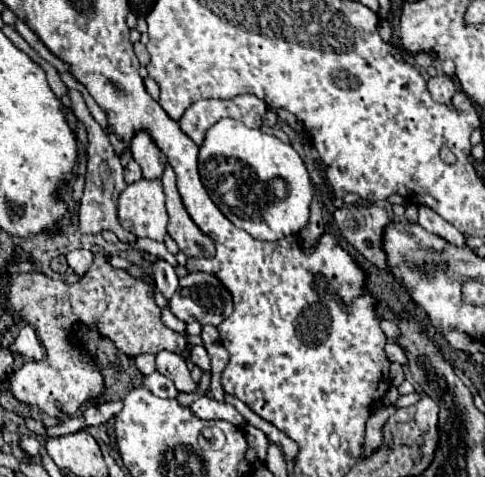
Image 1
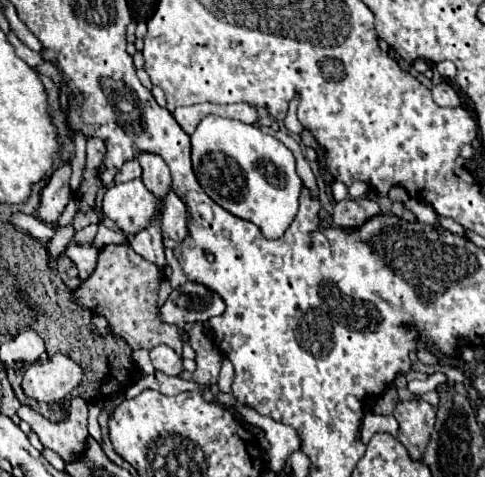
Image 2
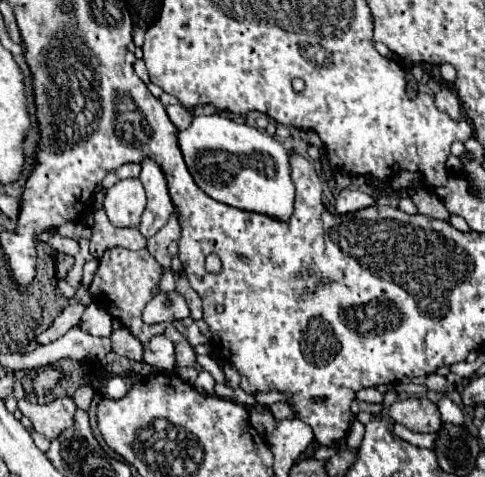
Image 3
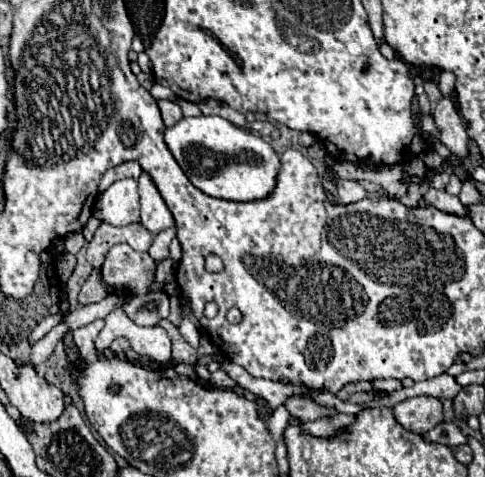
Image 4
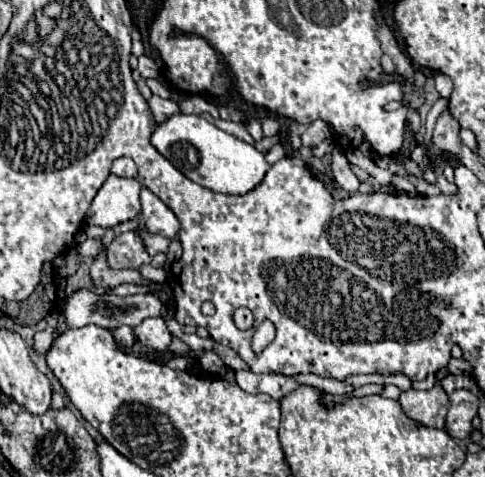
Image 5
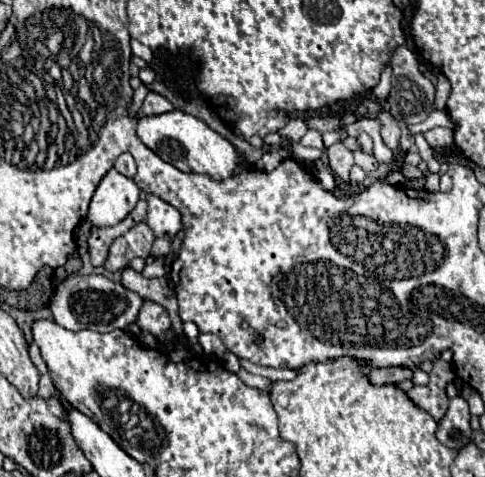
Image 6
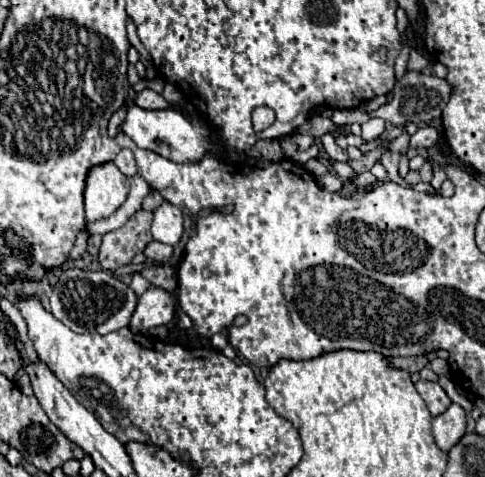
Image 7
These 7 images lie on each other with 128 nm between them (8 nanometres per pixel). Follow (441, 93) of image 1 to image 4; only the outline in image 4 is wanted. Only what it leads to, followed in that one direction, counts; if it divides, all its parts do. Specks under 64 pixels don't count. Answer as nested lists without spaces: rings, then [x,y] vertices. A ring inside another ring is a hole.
[[[444,96],[440,98],[436,110],[434,110],[434,120],[436,126],[440,128],[440,142],[448,146],[456,156],[466,156],[468,154],[468,134],[466,134],[466,124],[460,118],[456,104],[452,98]]]

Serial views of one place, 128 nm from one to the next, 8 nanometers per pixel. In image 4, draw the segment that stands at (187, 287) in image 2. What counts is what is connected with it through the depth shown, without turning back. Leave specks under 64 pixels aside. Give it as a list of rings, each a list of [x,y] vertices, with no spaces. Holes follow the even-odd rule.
[[[150,292],[146,296],[130,296],[124,312],[138,326],[156,326],[170,314],[170,298],[166,292]]]

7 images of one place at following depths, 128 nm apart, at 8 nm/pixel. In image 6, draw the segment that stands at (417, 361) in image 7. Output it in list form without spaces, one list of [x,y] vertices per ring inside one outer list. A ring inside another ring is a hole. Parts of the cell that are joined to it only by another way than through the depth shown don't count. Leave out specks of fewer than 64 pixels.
[[[382,368],[370,374],[370,384],[374,386],[386,386],[386,384],[398,384],[402,380],[412,378],[412,370],[406,368]]]

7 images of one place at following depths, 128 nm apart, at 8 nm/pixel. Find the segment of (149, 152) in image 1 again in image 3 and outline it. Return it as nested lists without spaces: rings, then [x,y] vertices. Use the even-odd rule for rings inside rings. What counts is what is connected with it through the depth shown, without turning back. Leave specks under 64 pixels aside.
[[[152,158],[142,160],[140,182],[146,190],[148,204],[146,204],[146,210],[142,214],[142,222],[140,222],[138,230],[148,240],[168,222],[168,218],[174,210],[174,204],[172,204],[172,198],[168,192],[166,176],[164,176],[160,164],[154,162]]]

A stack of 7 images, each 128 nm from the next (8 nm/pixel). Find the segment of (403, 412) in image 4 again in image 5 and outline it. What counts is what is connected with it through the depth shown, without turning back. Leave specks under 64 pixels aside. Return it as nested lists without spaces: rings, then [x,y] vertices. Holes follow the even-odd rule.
[[[440,386],[432,390],[406,390],[400,394],[400,406],[408,418],[428,428],[444,428],[450,400]]]

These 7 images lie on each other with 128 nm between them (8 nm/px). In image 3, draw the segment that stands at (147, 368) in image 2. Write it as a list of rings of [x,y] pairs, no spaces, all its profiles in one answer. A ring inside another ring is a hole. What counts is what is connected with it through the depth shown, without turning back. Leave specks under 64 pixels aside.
[[[118,328],[112,332],[110,336],[112,340],[112,350],[116,354],[122,354],[130,360],[136,360],[136,362],[142,362],[142,354],[144,354],[144,346],[126,330],[126,328]]]

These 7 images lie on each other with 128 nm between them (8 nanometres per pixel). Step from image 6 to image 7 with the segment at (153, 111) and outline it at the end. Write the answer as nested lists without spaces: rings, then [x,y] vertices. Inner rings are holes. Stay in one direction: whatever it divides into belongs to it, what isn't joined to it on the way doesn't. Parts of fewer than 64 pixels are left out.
[[[142,90],[136,96],[136,104],[144,110],[164,110],[164,108],[168,108],[168,102],[164,100],[164,96],[160,96],[154,90]]]

